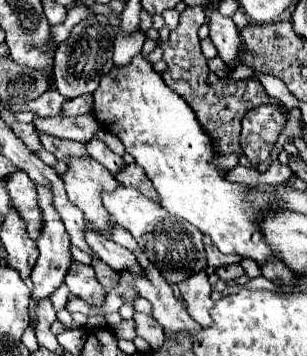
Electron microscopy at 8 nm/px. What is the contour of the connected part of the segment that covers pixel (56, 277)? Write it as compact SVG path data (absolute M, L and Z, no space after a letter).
M38 185L38 207L42 211L42 231L36 239L36 247L40 251L38 255L38 261L32 269L32 283L34 283L34 291L32 291L32 297L36 301L44 299L44 297L50 297L54 293L54 289L58 289L62 283L64 283L64 275L72 263L72 257L70 257L70 239L68 239L68 233L64 229L64 223L60 219L60 215L56 213L54 205L52 205L52 191L50 187L44 187L44 185Z

